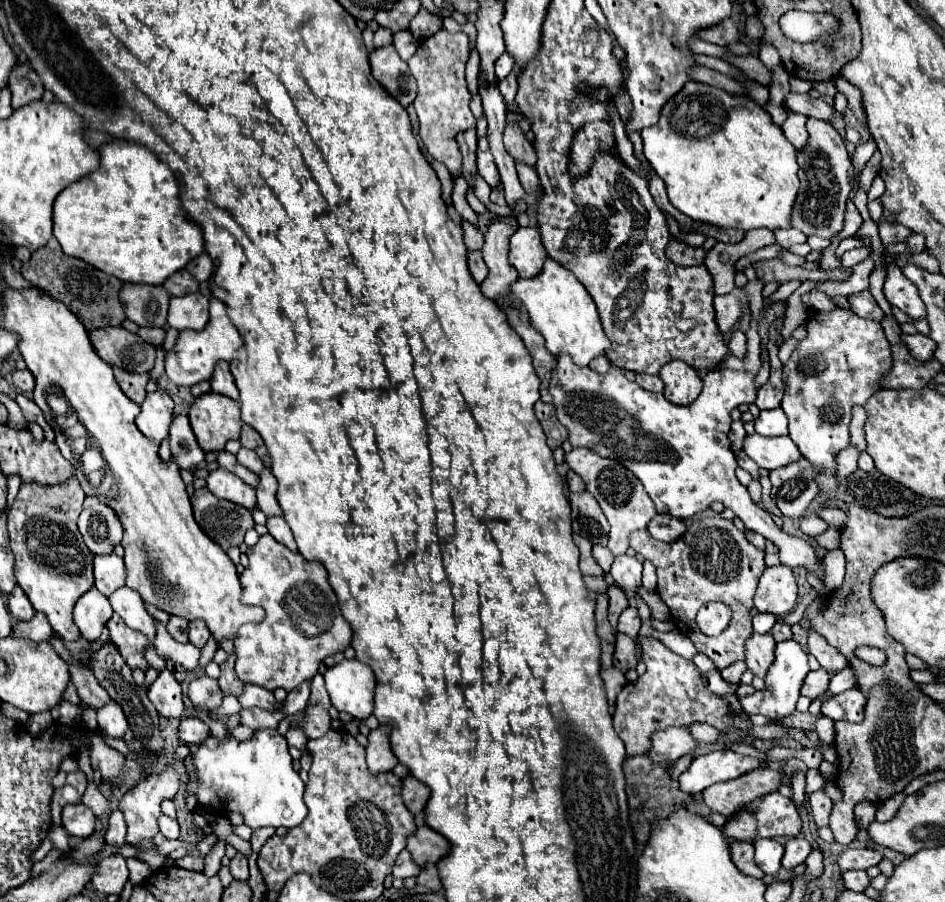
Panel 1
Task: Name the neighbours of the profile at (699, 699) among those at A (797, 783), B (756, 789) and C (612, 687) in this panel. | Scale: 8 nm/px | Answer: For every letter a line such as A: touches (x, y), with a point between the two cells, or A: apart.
A: apart
B: apart
C: touches (618, 693)

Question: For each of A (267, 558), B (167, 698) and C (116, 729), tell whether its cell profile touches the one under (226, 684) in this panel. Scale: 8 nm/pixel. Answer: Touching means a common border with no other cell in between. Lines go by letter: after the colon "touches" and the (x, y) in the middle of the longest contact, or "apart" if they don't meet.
A: touches (235, 670)
B: apart
C: apart

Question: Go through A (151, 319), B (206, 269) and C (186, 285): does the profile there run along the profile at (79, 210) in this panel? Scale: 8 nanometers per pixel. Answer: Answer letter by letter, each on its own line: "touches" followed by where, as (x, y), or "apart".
A: touches (142, 283)
B: touches (193, 258)
C: touches (171, 274)

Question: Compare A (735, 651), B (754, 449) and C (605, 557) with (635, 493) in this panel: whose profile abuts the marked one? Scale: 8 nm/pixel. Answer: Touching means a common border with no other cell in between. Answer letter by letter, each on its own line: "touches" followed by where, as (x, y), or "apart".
A: touches (631, 532)
B: apart
C: touches (610, 551)

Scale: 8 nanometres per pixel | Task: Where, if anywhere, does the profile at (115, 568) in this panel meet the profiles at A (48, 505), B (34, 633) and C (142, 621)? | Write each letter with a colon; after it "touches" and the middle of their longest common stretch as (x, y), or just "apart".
A: touches (93, 572)
B: apart
C: touches (116, 589)

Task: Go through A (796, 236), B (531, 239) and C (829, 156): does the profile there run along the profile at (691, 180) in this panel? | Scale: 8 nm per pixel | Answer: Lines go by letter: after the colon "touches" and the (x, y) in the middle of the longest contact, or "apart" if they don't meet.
A: touches (782, 228)
B: apart
C: touches (798, 189)

